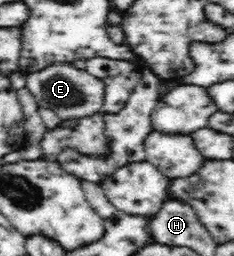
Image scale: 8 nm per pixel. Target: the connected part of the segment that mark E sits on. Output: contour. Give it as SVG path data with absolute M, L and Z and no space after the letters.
M55 62L38 72L26 75L25 85L30 89L41 110L50 109L62 120L84 118L102 111L104 83L88 69L78 69L66 62Z

